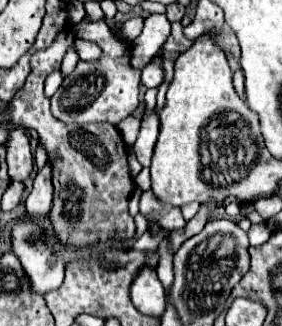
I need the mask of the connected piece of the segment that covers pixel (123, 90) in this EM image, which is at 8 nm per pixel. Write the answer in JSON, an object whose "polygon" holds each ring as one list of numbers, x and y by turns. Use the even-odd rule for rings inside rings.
{"polygon":[[82,19,76,25,76,35,80,39,90,39,100,45,104,51,102,57,94,63,78,61,74,73,66,77,60,89,54,93,52,101,52,115,64,123,98,123,108,121,118,125,124,117,132,115,138,107,138,93,140,93,140,71,130,67,130,45,118,41,104,19,88,21]]}

